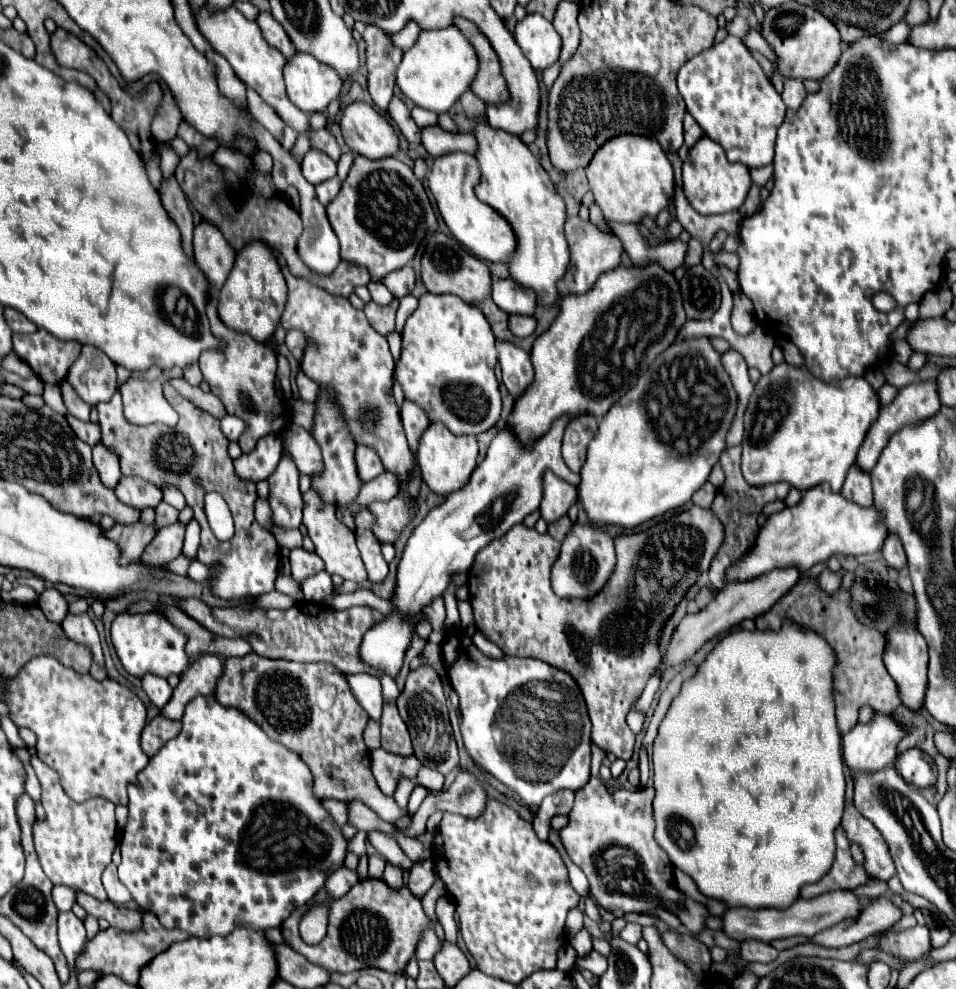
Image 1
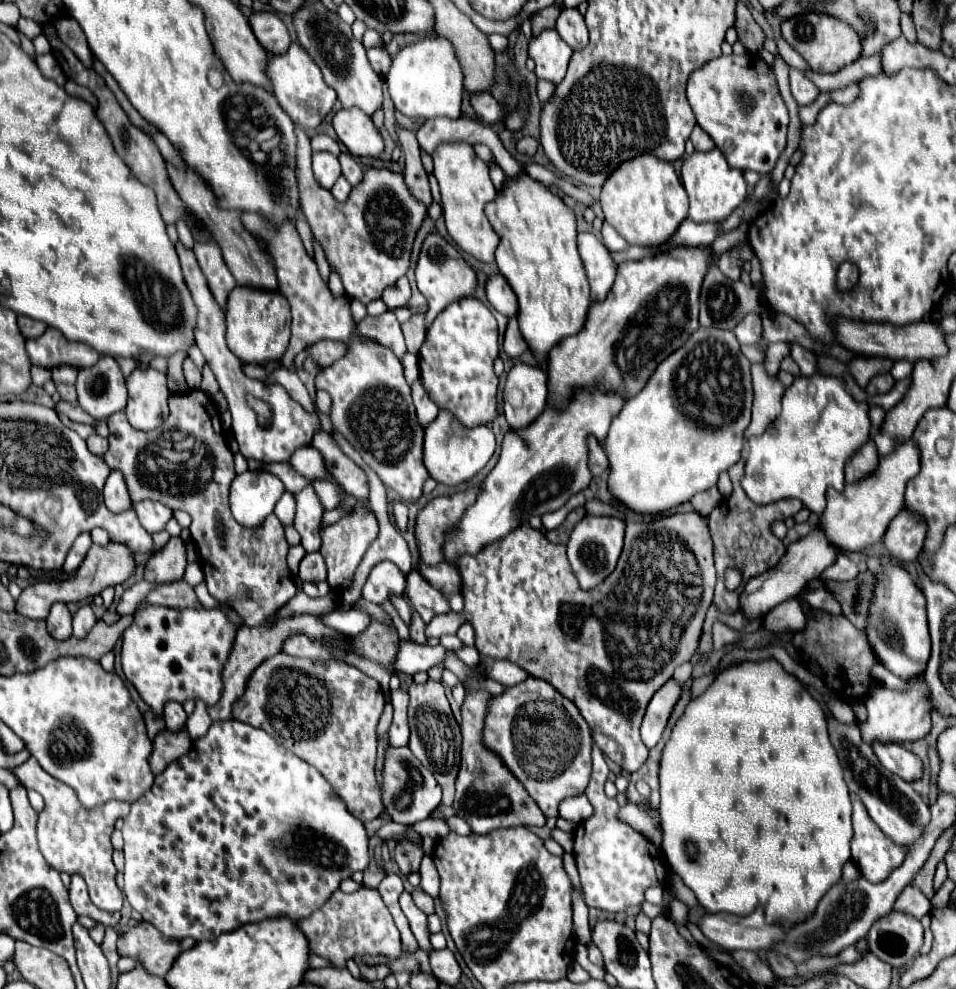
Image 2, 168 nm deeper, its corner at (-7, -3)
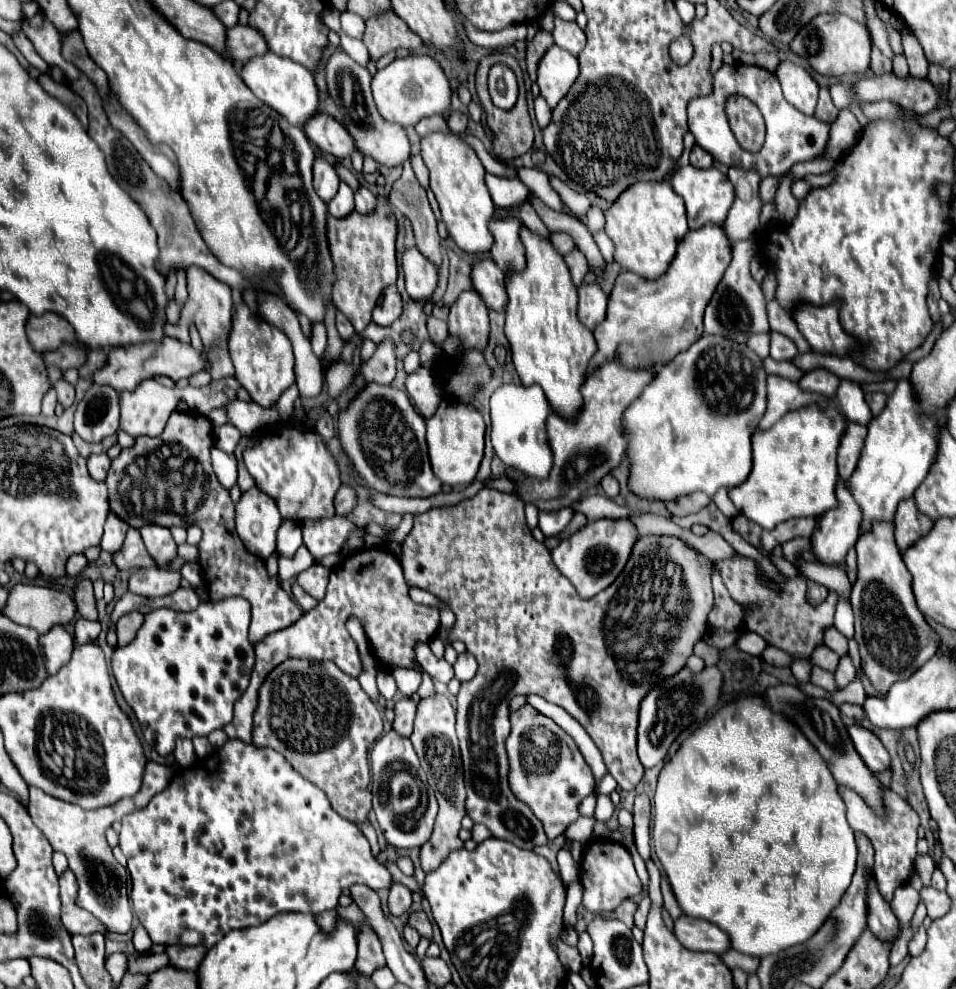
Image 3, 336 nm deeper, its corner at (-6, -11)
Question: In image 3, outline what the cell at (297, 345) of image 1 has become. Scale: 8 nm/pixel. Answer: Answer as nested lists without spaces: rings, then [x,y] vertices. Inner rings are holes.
[[[383,341],[377,347],[375,355],[361,365],[361,373],[369,383],[389,385],[395,377],[395,363],[397,363],[397,355],[391,341]]]

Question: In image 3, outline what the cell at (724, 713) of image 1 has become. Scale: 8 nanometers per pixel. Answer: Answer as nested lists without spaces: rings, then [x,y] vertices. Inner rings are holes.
[[[745,697],[739,699],[739,703],[723,705],[689,739],[683,741],[683,745],[667,761],[659,775],[657,791],[653,797],[653,809],[653,847],[669,877],[679,907],[687,917],[699,917],[721,927],[729,935],[731,949],[751,957],[767,957],[779,953],[787,947],[793,947],[795,943],[805,943],[811,935],[815,935],[815,931],[825,923],[827,915],[831,915],[831,909],[839,905],[839,899],[847,891],[851,877],[855,873],[857,847],[853,831],[845,819],[845,803],[837,793],[837,783],[831,771],[823,763],[821,755],[817,755],[815,747],[811,747],[807,737],[783,715],[775,715],[773,711],[769,711],[769,707],[759,697]]]

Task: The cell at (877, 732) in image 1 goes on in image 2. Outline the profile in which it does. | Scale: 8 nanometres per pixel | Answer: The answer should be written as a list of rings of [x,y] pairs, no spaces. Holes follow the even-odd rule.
[[[914,677],[908,681],[906,691],[894,691],[886,687],[876,687],[870,697],[864,699],[868,709],[868,719],[860,723],[860,733],[864,743],[904,743],[904,741],[918,741],[930,733],[930,701],[928,691],[922,679]]]

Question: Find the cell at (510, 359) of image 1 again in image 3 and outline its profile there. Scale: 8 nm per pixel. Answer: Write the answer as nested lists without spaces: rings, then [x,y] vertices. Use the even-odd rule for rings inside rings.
[[[501,385],[491,395],[491,443],[495,455],[505,467],[513,467],[531,479],[543,481],[551,473],[553,455],[547,441],[547,417],[551,407],[543,395],[541,387],[521,387],[521,385]]]

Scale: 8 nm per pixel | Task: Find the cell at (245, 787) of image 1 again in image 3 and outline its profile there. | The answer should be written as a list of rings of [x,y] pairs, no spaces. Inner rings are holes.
[[[229,739],[215,753],[215,759],[203,759],[203,765],[197,765],[193,771],[189,771],[189,769],[177,771],[175,779],[171,781],[171,785],[165,791],[157,793],[149,801],[147,807],[127,815],[121,823],[123,823],[123,829],[119,833],[119,847],[121,847],[123,855],[127,857],[127,869],[133,879],[133,889],[131,889],[133,913],[137,915],[141,925],[147,929],[147,933],[155,945],[177,945],[179,943],[179,945],[205,945],[211,949],[219,939],[223,939],[223,935],[227,935],[227,931],[245,929],[245,927],[265,923],[267,919],[271,919],[273,915],[283,913],[283,911],[301,911],[301,913],[309,911],[309,913],[319,915],[323,911],[335,909],[339,895],[355,883],[367,885],[373,891],[389,889],[393,883],[391,873],[371,855],[369,843],[367,843],[365,835],[359,831],[359,827],[355,823],[339,817],[331,809],[327,795],[319,787],[315,787],[313,783],[303,779],[277,751],[259,749],[251,743],[247,745],[239,739]]]

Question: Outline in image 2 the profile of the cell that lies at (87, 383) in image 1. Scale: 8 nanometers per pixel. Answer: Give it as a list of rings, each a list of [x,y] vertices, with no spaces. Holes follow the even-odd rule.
[[[102,355],[96,365],[78,371],[78,403],[94,419],[108,419],[126,407],[126,379],[114,357]]]

